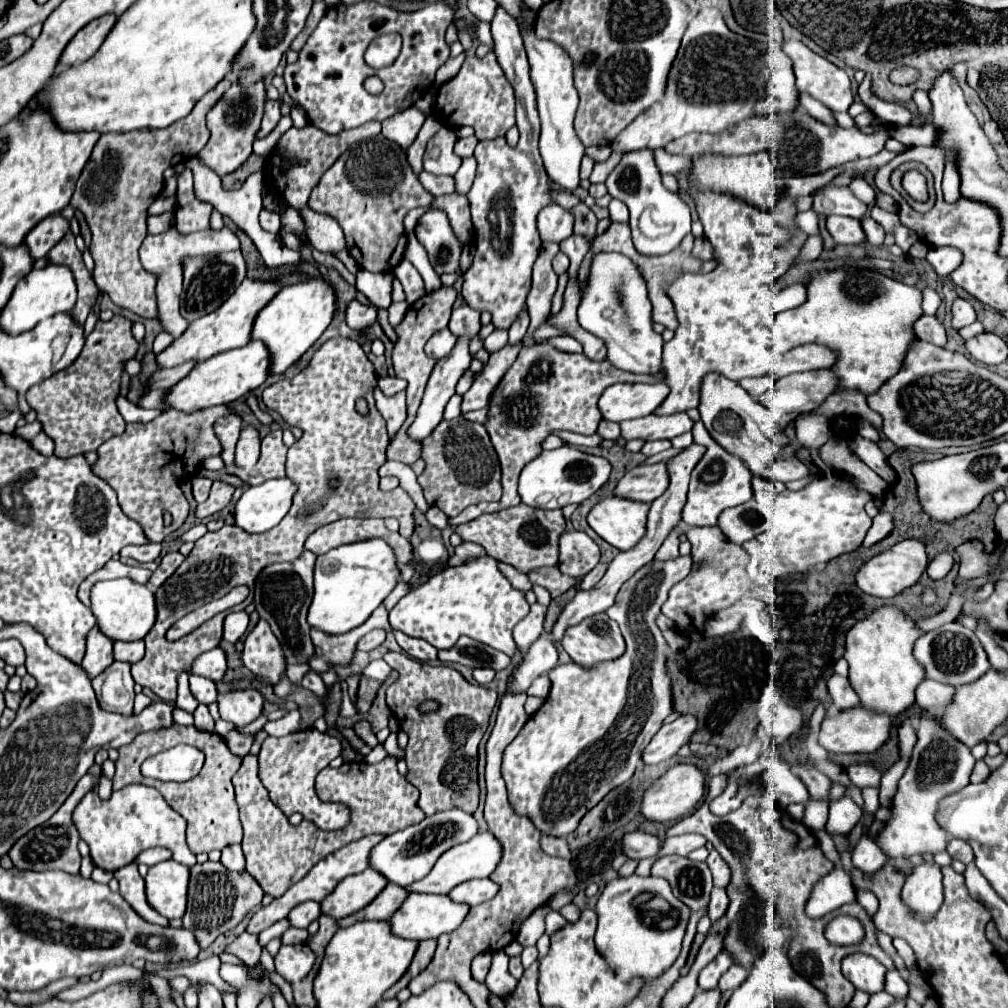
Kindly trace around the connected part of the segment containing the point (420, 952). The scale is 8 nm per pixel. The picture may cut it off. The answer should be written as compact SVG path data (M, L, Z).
M425 939L425 941L421 941L421 943L419 943L419 949L417 949L417 955L413 957L413 963L411 963L409 971L383 995L383 999L391 999L391 997L395 997L401 989L405 989L405 987L409 985L409 981L411 981L415 975L419 975L419 973L431 963L431 959L433 959L433 955L435 955L435 947L437 947L437 941L435 941L435 939Z

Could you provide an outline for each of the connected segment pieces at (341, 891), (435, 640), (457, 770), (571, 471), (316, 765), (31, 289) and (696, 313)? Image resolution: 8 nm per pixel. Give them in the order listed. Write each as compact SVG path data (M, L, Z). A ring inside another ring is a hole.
M365 869L363 873L345 877L333 895L325 897L321 903L323 915L333 915L335 919L349 917L351 913L367 907L387 885L385 875L375 869Z
M485 555L461 567L447 567L425 585L409 591L389 613L389 623L405 635L429 641L435 649L449 649L461 635L469 635L471 639L513 657L517 651L513 627L527 613L529 603L525 601L525 593L507 581L493 557Z
M389 651L383 657L397 673L399 679L387 687L387 705L391 713L397 717L401 731L409 735L409 743L405 747L405 763L407 763L407 781L413 783L419 791L419 807L425 811L425 815L435 815L437 811L445 809L463 809L467 813L475 813L479 805L479 783L477 783L477 747L479 741L489 725L489 717L495 707L495 691L487 689L483 685L469 683L457 669L447 665L429 665L417 659L411 659L403 653ZM423 701L437 701L437 711L425 715L419 711L419 705Z
M561 447L543 451L537 459L525 465L519 477L521 501L537 509L561 509L569 503L581 503L589 499L609 479L611 465L603 457L581 453L575 447Z
M315 727L297 731L287 737L267 737L259 753L259 777L265 789L269 791L269 797L273 797L273 803L279 805L285 815L299 811L319 829L337 831L349 823L351 809L347 809L345 803L321 801L315 793L315 777L321 769L325 769L325 765L329 765L339 755L341 741L337 737L317 731Z
M47 265L43 269L35 269L25 279L21 279L21 283L17 283L9 303L1 311L1 327L5 327L5 331L9 331L11 335L17 335L21 331L33 329L39 321L51 315L73 309L75 301L77 301L77 283L69 267Z
M655 149L655 159L657 159L657 167L661 169L661 173L673 175L679 181L679 189L693 199L693 203L697 207L699 221L705 227L705 237L717 249L715 255L717 255L717 263L719 263L717 269L711 273L681 273L675 281L671 281L665 287L665 293L673 301L679 325L675 329L675 337L669 343L665 343L665 347L663 347L665 381L669 383L671 393L665 399L665 403L661 403L661 407L655 411L655 415L673 415L673 413L681 413L681 411L687 411L687 409L699 405L701 383L703 383L705 375L709 375L709 373L719 373L733 381L739 381L743 377L761 377L761 375L769 373L773 353L771 353L771 339L767 333L769 333L769 327L776 315L773 315L773 303L771 303L773 275L769 271L769 257L773 253L773 247L769 243L767 233L769 233L771 225L775 225L775 219L769 211L757 209L733 195L697 189L695 183L687 179L689 171L691 171L689 163L693 163L691 157L669 155L663 149Z

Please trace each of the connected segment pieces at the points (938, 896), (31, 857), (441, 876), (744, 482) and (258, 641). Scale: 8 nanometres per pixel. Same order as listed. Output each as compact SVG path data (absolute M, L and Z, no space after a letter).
M921 863L913 867L905 885L903 899L921 919L929 919L929 915L937 913L943 905L943 883L941 883L941 867L937 863Z
M93 775L81 777L77 787L73 789L73 793L67 797L67 801L59 807L59 811L47 823L35 827L33 831L29 831L27 835L23 835L21 839L15 841L15 845L9 851L9 857L11 857L15 867L31 869L31 871L61 869L61 871L67 871L67 873L79 873L79 865L81 865L81 855L79 855L79 849L77 849L79 833L77 833L77 829L71 821L71 813L77 807L77 803L81 801L81 797L97 785L97 781L99 781L99 777L93 777Z
M485 831L485 833L477 833L471 841L463 843L463 845L457 845L457 847L451 847L449 851L445 851L445 855L439 857L439 861L435 863L433 871L429 871L429 875L425 879L421 879L419 883L413 883L409 885L409 891L415 891L415 893L439 893L439 895L447 895L457 883L463 883L463 881L469 881L469 879L479 879L479 877L489 877L491 871L497 867L497 863L501 861L501 843L499 839Z
M711 437L705 443L707 451L701 457L701 461L695 465L691 473L691 483L689 483L689 495L687 503L683 507L683 521L689 527L713 527L717 525L717 517L721 511L729 507L737 507L753 497L751 489L751 471L745 467L741 459L735 455L727 453L719 443L715 443Z
M263 619L245 639L243 663L249 671L253 671L261 679L269 681L271 685L279 683L285 673L287 659L285 659L283 647Z

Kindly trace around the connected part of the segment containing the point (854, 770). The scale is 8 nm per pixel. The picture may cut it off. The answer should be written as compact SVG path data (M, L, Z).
M851 765L847 769L847 775L859 789L879 787L879 781L881 781L881 773L873 765Z

